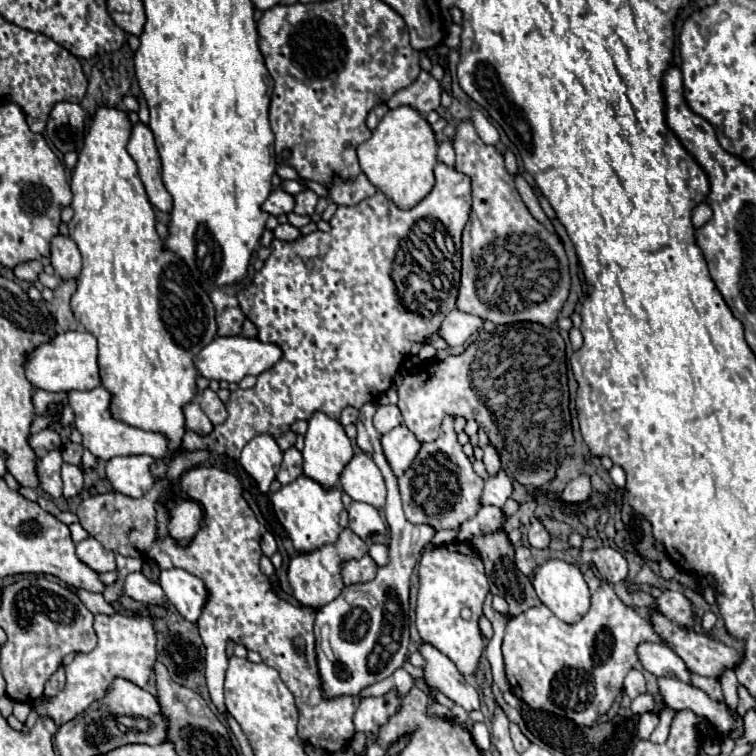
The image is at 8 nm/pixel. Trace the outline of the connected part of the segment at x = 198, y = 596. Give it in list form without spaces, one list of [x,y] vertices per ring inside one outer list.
[[[162,570],[160,586],[170,604],[190,622],[196,622],[206,602],[204,582],[186,570]]]

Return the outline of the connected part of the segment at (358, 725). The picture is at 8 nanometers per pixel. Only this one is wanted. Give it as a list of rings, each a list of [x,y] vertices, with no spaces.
[[[394,692],[382,698],[362,698],[354,714],[356,732],[364,732],[364,734],[376,732],[396,712],[398,704],[400,698]]]

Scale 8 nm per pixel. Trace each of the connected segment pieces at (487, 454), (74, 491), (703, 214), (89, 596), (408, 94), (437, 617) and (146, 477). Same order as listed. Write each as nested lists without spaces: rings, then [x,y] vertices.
[[[488,444],[486,448],[484,448],[484,464],[486,464],[486,470],[490,472],[490,474],[496,474],[498,470],[500,470],[500,456],[498,456],[498,450],[494,448],[494,444]]]
[[[62,464],[62,482],[64,482],[64,498],[74,498],[84,488],[84,472],[80,466]]]
[[[703,202],[692,210],[692,223],[696,229],[703,226],[711,217],[712,209],[707,202]]]
[[[74,590],[74,594],[86,604],[86,608],[88,608],[92,614],[106,614],[106,616],[116,614],[114,608],[104,600],[102,594],[94,594],[94,592],[88,592],[88,590]]]
[[[420,72],[416,82],[412,82],[408,88],[398,90],[386,104],[388,108],[406,104],[416,108],[420,114],[428,114],[440,106],[440,84],[430,76],[430,72]]]
[[[452,542],[426,550],[418,564],[420,590],[416,608],[416,626],[424,642],[446,654],[462,674],[476,672],[478,658],[482,654],[482,632],[478,618],[488,594],[488,578],[484,564],[472,544]]]
[[[124,456],[110,458],[106,464],[106,476],[116,492],[130,498],[142,498],[156,482],[150,466],[154,464],[152,456]]]

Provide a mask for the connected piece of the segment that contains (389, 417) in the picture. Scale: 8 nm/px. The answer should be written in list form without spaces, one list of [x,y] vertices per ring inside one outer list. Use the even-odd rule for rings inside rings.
[[[380,406],[374,414],[374,426],[380,434],[386,434],[400,424],[402,424],[402,414],[398,406]]]

